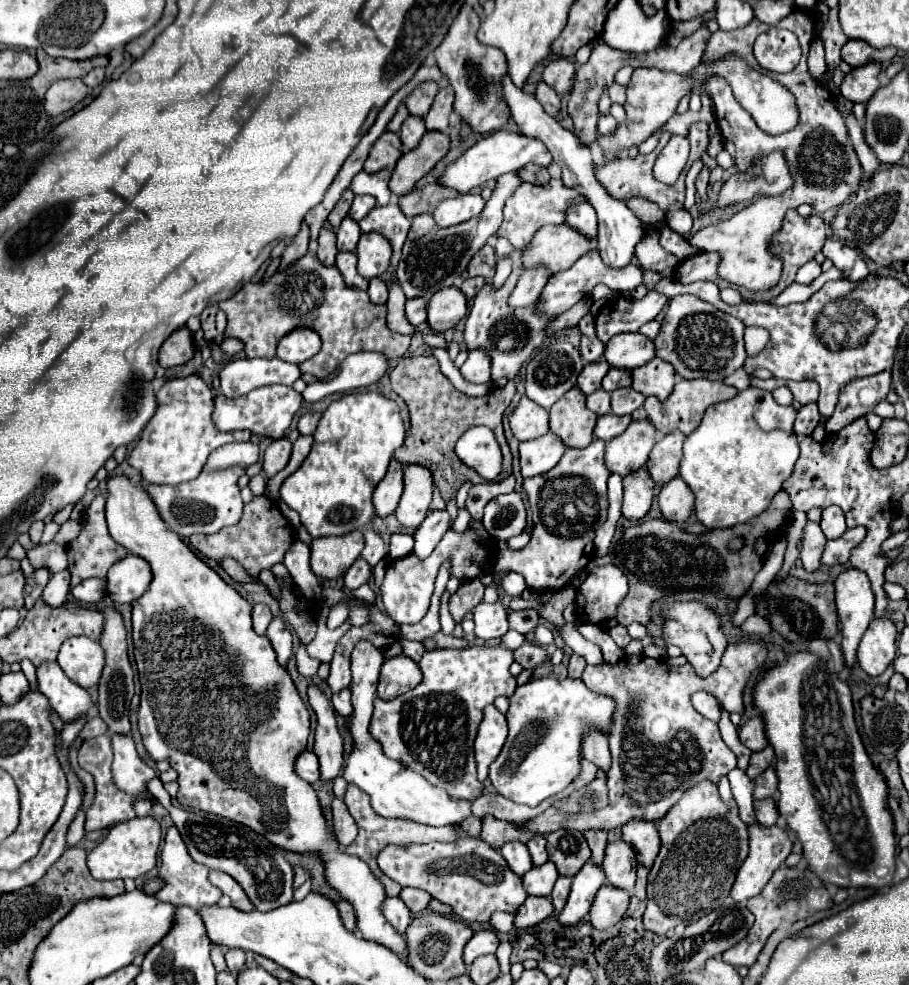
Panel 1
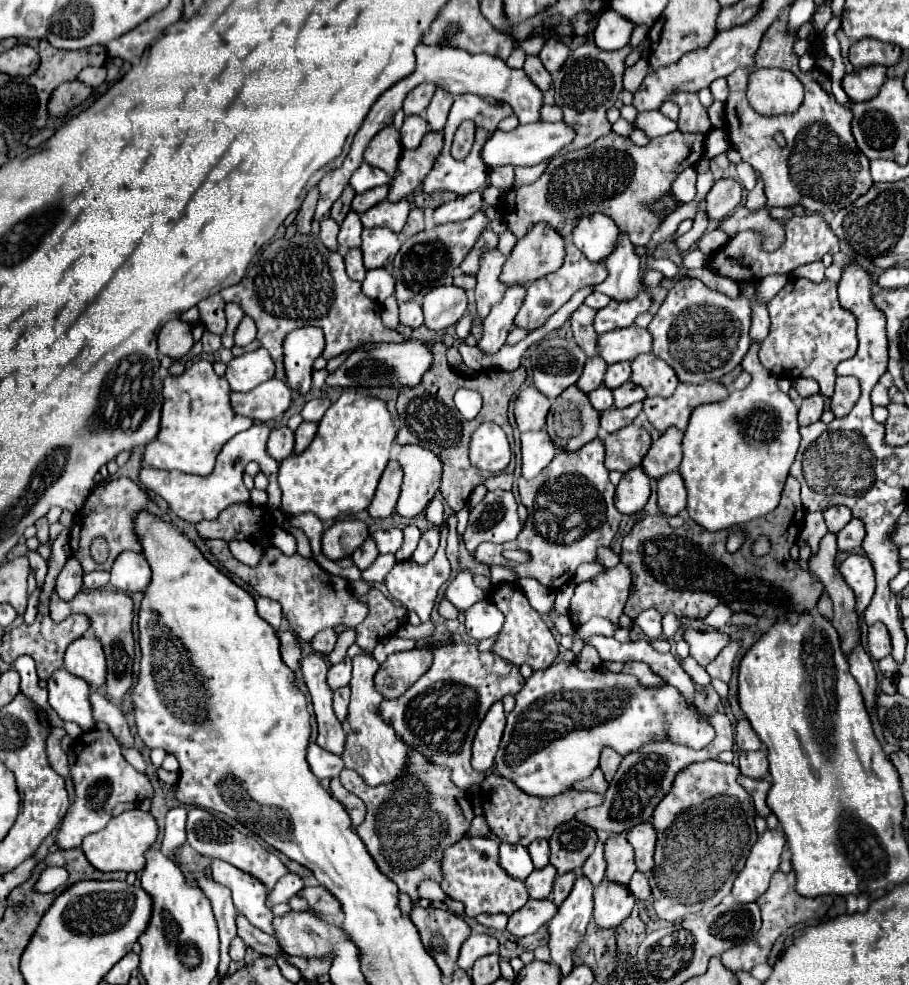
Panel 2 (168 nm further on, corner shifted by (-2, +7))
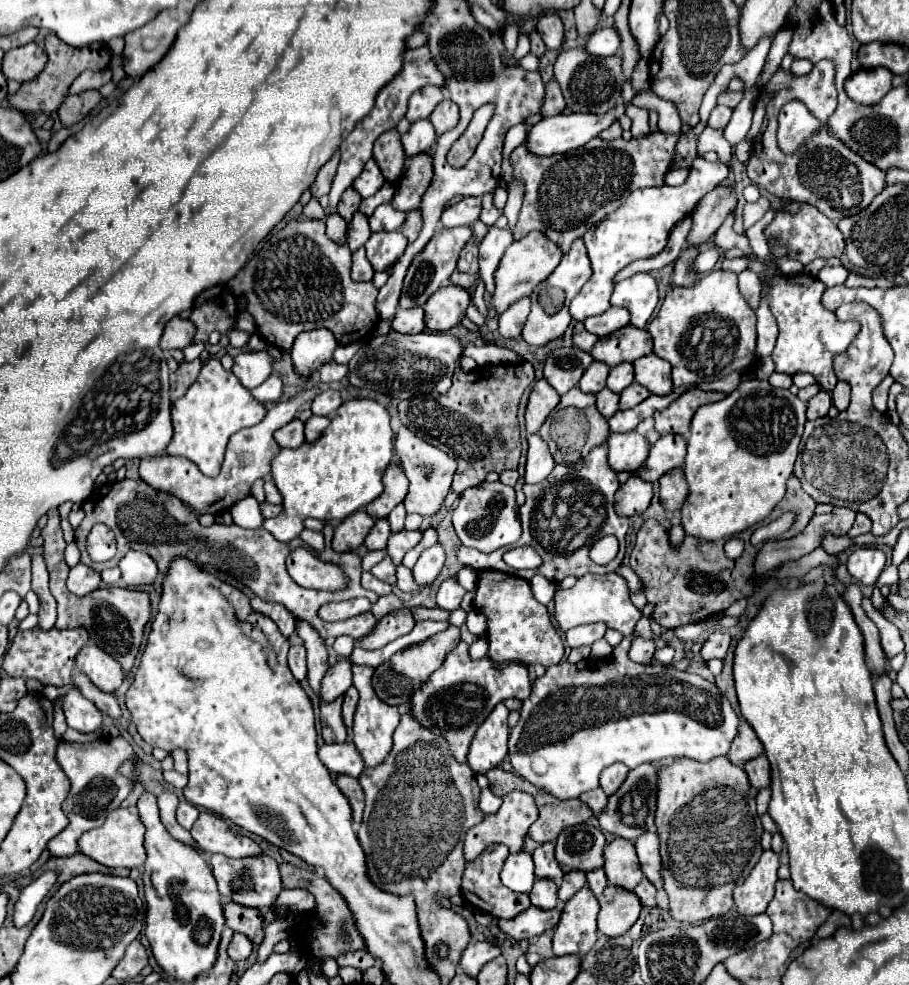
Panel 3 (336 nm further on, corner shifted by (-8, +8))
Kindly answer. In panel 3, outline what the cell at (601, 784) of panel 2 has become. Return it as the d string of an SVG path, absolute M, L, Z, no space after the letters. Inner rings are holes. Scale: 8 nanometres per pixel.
M600 787L594 789L594 791L588 791L588 793L584 793L584 795L580 795L580 799L592 809L594 817L598 817L598 815L602 813L602 809L606 807L606 801L608 801L606 793L604 793Z

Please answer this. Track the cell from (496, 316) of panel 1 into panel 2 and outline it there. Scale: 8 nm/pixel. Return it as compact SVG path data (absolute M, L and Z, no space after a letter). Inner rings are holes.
M492 250L492 252L482 256L482 266L476 274L476 278L478 278L476 308L478 308L478 318L482 318L482 320L488 316L492 304L500 302L500 298L504 296L504 292L508 288L500 280L504 262L506 262L506 258L498 250Z

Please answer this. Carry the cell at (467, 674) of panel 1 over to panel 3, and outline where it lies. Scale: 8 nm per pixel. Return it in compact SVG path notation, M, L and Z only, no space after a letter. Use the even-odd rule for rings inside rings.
M460 641L444 659L444 665L434 671L428 681L414 693L412 697L412 713L414 717L430 731L442 735L454 757L466 763L468 747L476 729L488 717L488 713L496 707L496 703L506 701L510 697L526 699L530 695L530 679L528 671L522 665L508 665L506 669L496 669L488 657L472 661L468 657L468 645Z

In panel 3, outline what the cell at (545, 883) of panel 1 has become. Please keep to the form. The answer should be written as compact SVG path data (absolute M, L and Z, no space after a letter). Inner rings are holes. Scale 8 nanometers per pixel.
M536 879L530 891L530 903L540 909L558 907L558 885L552 879Z

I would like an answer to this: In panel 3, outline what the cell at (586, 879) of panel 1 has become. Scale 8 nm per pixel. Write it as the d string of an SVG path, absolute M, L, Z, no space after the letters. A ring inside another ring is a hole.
M584 887L564 903L560 923L554 929L554 955L586 955L596 943L598 899Z

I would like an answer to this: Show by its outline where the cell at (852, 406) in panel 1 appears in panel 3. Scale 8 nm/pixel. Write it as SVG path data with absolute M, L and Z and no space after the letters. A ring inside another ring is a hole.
M838 381L832 389L832 403L838 407L838 411L846 411L850 403L850 385L846 381Z

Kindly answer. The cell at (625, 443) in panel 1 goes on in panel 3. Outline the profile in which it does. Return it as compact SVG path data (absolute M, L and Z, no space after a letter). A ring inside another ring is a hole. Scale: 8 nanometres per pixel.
M630 431L630 433L610 433L608 437L608 465L616 473L628 471L634 473L646 461L650 443L644 435Z

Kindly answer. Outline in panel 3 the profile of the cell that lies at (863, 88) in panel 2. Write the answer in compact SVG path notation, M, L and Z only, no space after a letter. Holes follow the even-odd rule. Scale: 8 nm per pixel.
M884 67L860 69L846 79L846 93L862 105L876 105L892 89L892 73Z

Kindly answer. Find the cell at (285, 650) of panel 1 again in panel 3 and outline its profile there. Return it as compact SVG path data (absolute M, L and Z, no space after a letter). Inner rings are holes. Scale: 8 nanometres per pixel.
M302 645L300 647L290 647L288 667L290 667L292 675L296 677L296 681L306 679L306 649Z

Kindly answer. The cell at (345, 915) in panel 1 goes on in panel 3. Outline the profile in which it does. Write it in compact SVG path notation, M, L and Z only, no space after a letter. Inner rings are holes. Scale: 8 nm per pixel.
M284 889L280 893L280 897L276 899L276 907L288 907L288 911L312 911L316 907L316 901L312 897L312 893L308 893L306 889Z

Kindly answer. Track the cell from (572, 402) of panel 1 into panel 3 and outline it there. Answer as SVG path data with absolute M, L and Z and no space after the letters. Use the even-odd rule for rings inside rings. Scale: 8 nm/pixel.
M574 387L566 395L562 395L560 403L552 409L548 419L540 427L538 435L550 447L550 453L556 463L574 465L582 461L590 453L590 449L604 445L610 435L610 429L608 429L608 421L596 409L596 397L592 393L584 393L578 387Z

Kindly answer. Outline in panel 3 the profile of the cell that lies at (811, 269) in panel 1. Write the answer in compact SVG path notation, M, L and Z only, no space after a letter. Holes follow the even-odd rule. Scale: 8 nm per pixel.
M838 265L838 267L824 267L820 273L818 273L818 279L826 285L826 287L834 287L834 285L842 285L848 277L848 271Z

